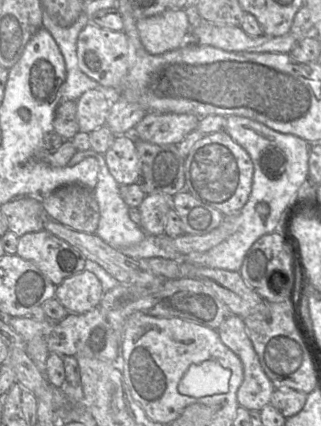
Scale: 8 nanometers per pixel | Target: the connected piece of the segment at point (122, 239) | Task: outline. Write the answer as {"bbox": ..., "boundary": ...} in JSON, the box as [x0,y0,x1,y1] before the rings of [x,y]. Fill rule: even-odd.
{"bbox":[67,149,145,250],"boundary":[[[92,149],[77,151],[69,160],[67,166],[72,167],[84,158],[93,157],[99,165],[98,181],[93,189],[94,196],[99,206],[99,222],[95,234],[111,247],[121,250],[141,242],[145,237],[145,231],[136,225],[129,216],[129,206],[124,202],[120,194],[120,184],[110,174],[105,162],[104,154],[95,152]]]}

